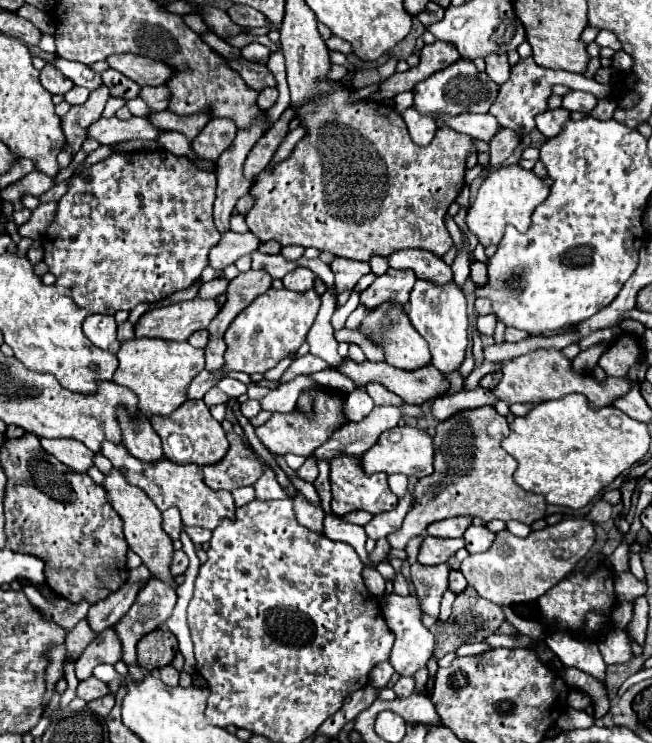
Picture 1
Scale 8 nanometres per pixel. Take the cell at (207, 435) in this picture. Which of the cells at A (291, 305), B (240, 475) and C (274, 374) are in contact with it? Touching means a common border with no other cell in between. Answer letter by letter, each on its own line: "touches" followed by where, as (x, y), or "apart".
A: touches (194, 399)
B: touches (223, 455)
C: apart

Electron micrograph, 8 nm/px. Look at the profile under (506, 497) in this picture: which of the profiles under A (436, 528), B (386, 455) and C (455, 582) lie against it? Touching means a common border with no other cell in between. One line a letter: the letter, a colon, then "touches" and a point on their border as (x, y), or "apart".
A: touches (445, 519)
B: touches (432, 459)
C: apart

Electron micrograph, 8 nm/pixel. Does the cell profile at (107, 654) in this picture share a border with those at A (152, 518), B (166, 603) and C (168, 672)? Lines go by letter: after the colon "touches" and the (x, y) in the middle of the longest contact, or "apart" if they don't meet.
A: apart
B: touches (119, 640)
C: apart

